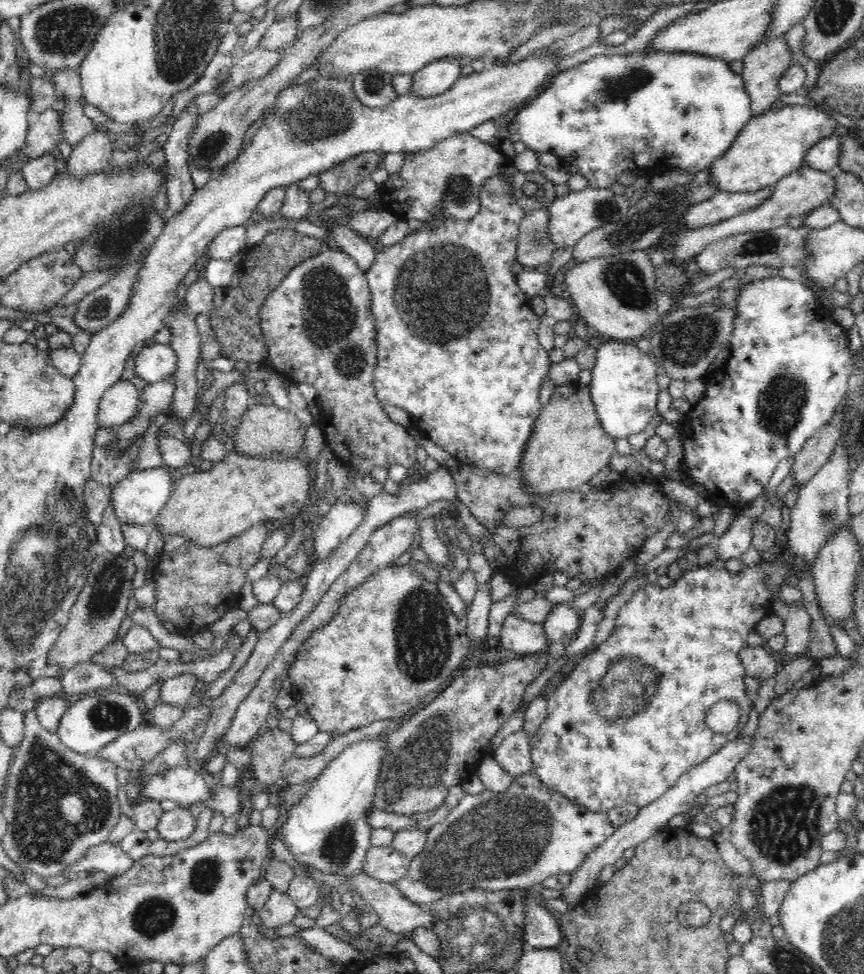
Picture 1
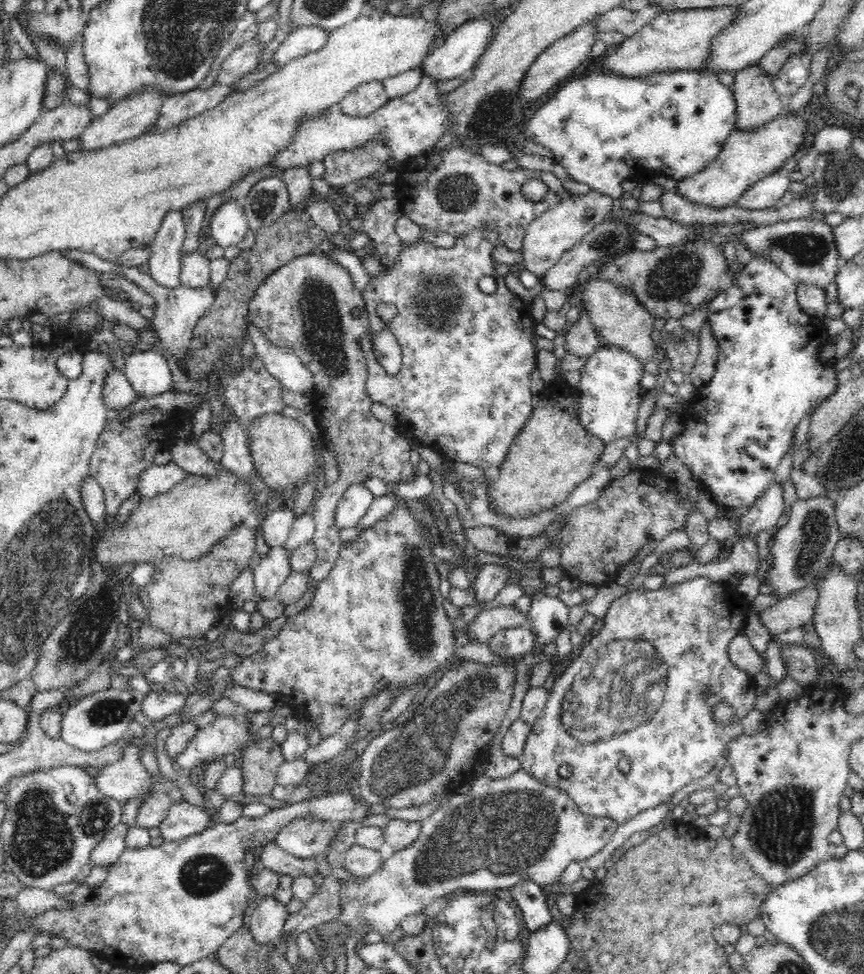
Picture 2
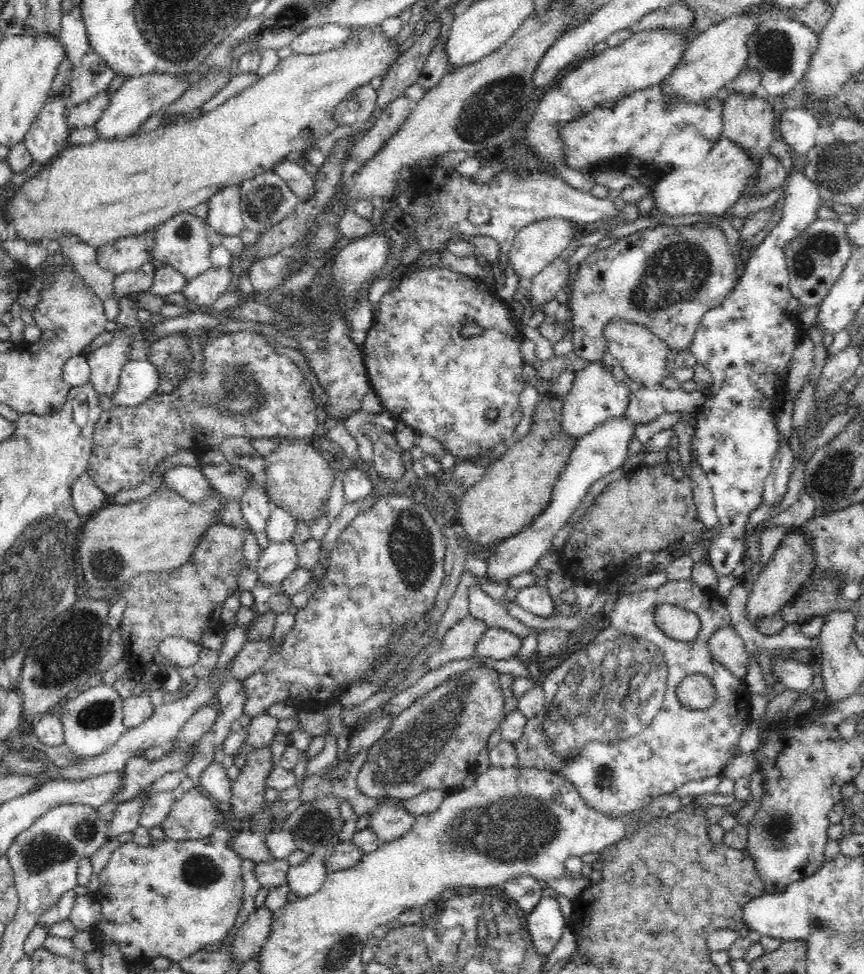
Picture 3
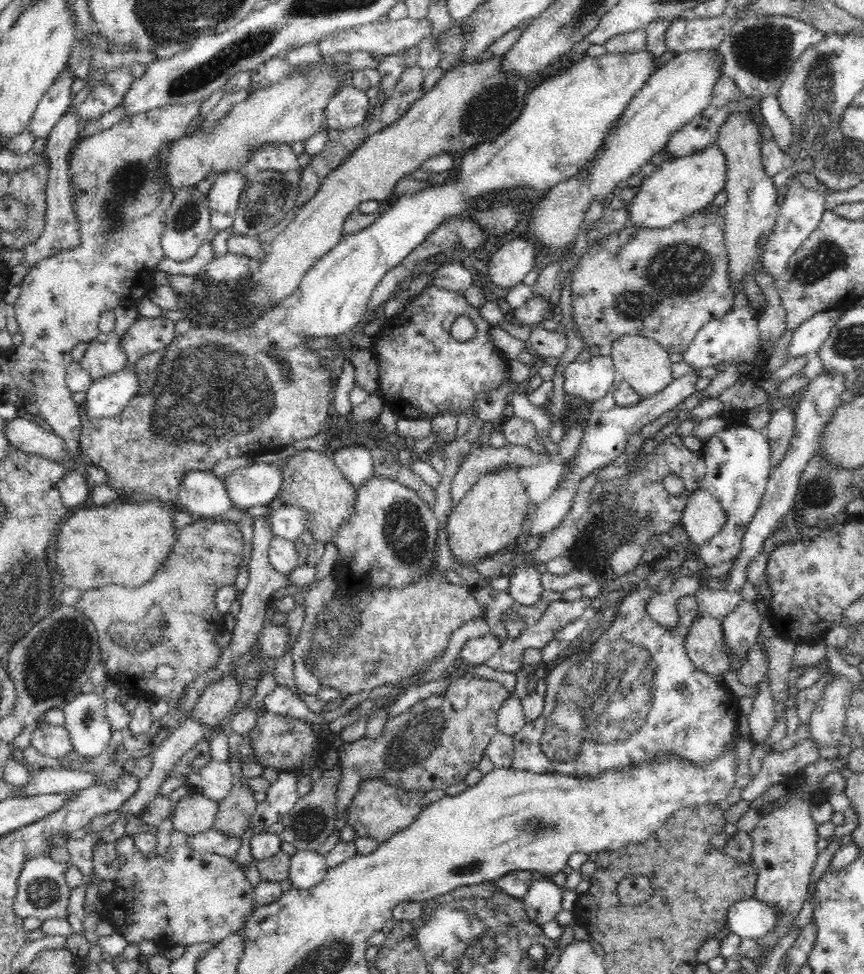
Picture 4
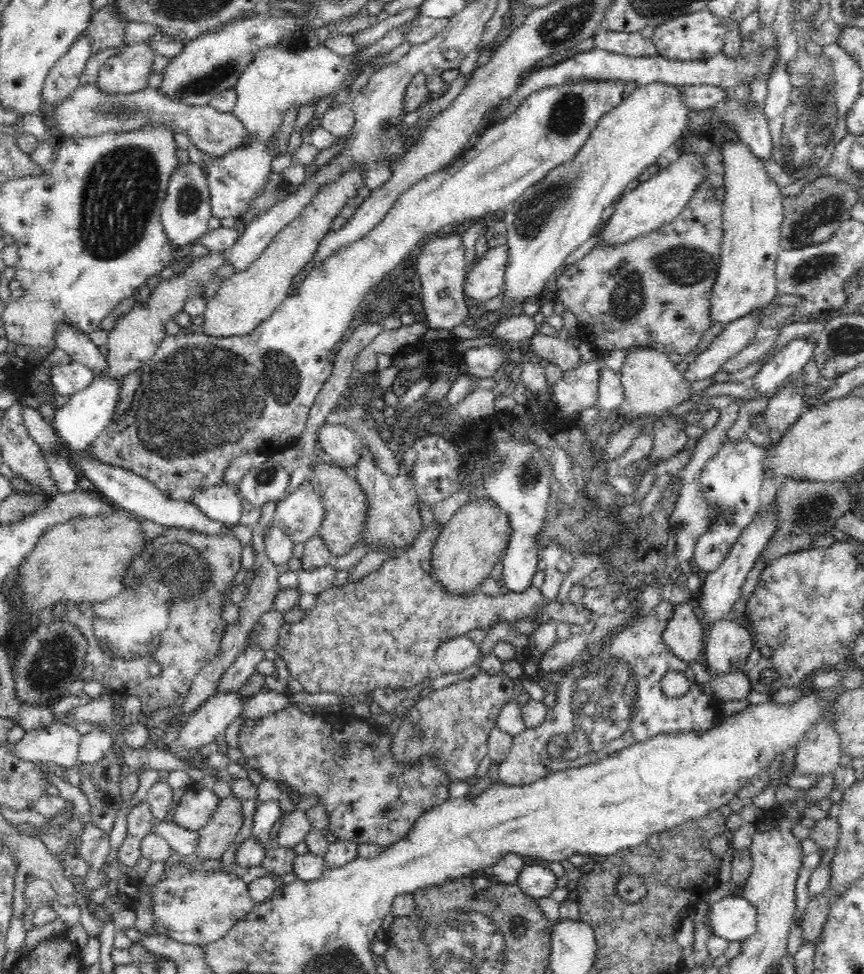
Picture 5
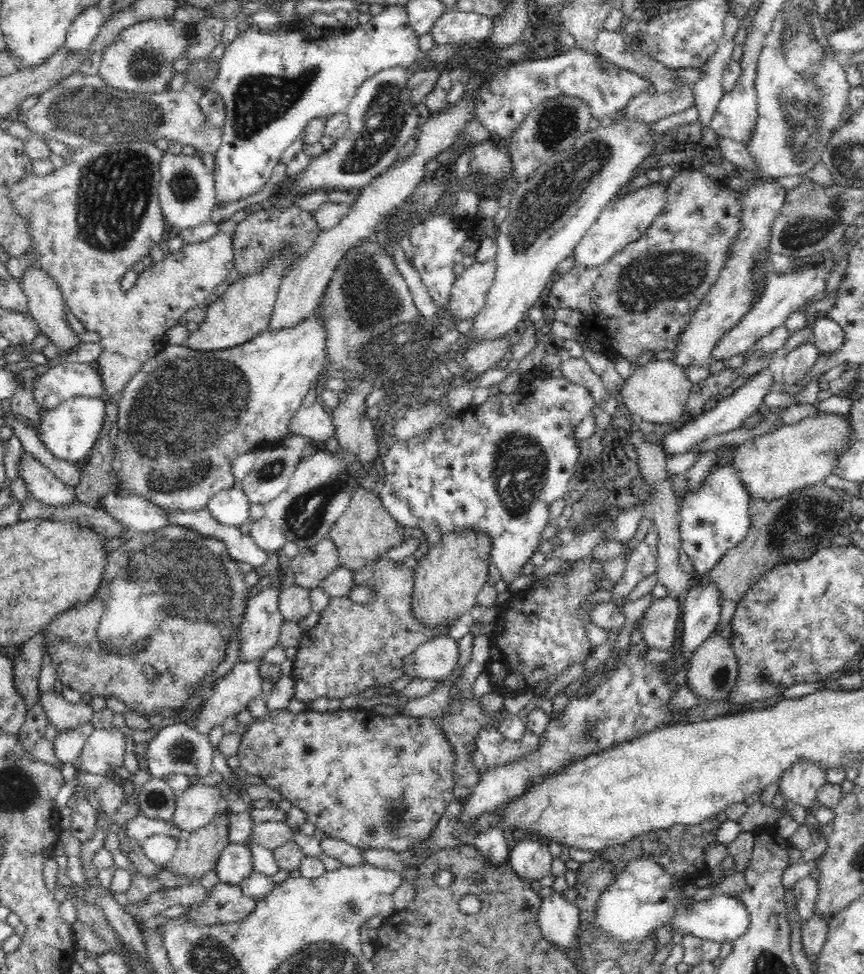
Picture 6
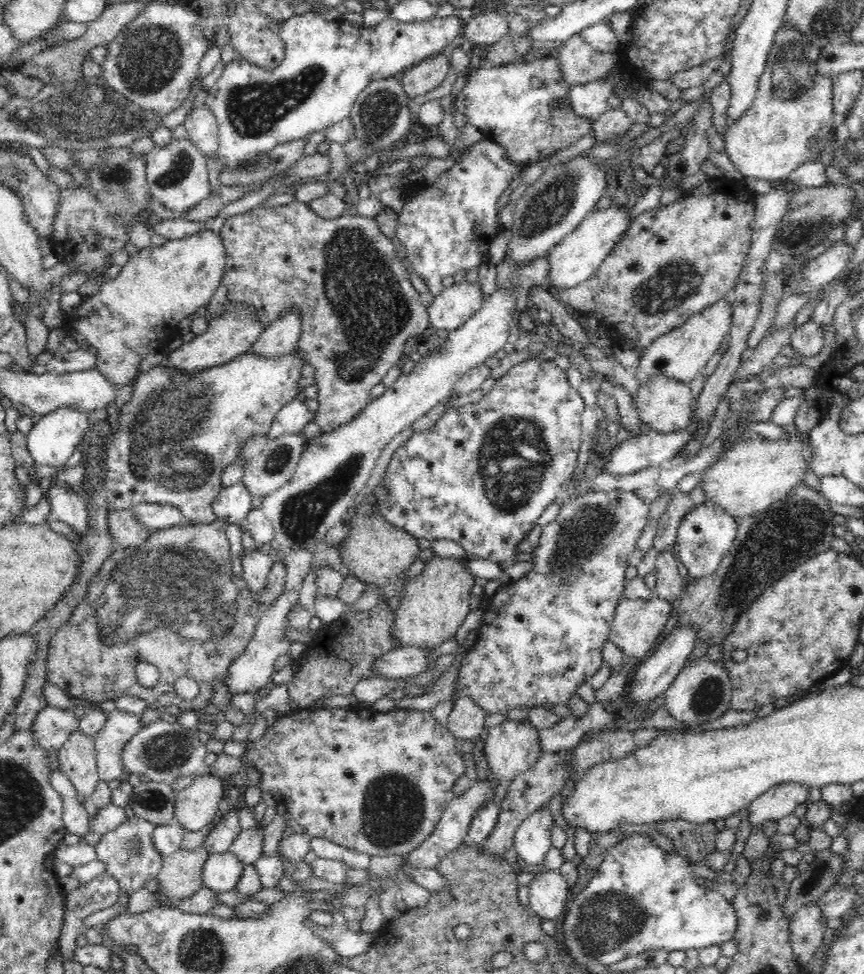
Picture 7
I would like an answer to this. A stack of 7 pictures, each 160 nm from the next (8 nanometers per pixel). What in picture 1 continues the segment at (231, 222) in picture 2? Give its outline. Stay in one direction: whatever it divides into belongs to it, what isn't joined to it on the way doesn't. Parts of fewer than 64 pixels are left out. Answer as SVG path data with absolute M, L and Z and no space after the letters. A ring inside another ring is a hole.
M236 225L224 228L208 245L208 258L215 260L228 260L237 254L243 254L246 250L246 226Z

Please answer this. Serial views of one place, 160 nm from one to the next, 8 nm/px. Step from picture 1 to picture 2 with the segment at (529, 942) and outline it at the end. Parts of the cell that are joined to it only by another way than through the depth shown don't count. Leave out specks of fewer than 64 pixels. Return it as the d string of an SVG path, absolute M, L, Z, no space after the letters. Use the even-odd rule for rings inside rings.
M524 880L509 890L521 908L529 933L542 928L552 920L552 914L546 905L547 897L543 888L536 882Z

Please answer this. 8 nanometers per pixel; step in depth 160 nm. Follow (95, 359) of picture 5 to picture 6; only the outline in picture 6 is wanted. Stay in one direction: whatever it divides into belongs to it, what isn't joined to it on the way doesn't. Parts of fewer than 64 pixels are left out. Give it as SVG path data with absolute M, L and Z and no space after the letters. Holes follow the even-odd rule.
M27 267L19 286L27 297L30 315L34 317L34 321L38 323L38 327L50 339L50 342L64 352L71 351L78 344L82 344L67 321L65 301L53 276L48 275L44 270Z

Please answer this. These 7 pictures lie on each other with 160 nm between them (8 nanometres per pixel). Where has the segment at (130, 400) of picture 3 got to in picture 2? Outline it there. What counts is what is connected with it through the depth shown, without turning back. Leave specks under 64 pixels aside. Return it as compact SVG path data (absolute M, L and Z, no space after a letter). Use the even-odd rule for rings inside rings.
M139 350L125 356L123 373L139 398L150 398L173 390L168 362L159 352Z

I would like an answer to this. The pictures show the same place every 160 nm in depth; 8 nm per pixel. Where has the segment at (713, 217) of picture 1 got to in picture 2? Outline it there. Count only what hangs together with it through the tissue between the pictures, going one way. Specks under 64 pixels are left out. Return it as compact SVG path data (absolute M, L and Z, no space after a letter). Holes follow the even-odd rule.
M780 167L772 174L757 180L736 200L734 205L746 210L758 210L774 206L784 196L784 192L789 190L788 186L790 186L791 181L788 174L786 168Z

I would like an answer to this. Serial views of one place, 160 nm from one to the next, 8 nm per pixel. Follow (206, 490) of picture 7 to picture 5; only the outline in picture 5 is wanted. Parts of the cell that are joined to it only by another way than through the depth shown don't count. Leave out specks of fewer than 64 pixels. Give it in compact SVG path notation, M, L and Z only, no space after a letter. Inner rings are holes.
M586 80L586 82L578 82L578 84L562 84L562 86L552 86L552 88L542 88L538 92L532 92L518 106L518 110L514 110L514 114L510 114L504 122L484 126L474 139L475 141L456 160L448 165L446 169L425 176L413 185L412 188L401 194L400 198L398 198L394 206L390 208L388 214L386 214L376 228L372 228L364 238L352 242L348 246L344 246L342 250L336 252L335 256L328 258L322 263L317 270L314 270L307 276L297 294L294 297L288 297L287 300L284 300L284 303L272 314L272 317L264 320L264 323L261 323L251 334L214 338L204 333L190 335L180 332L176 336L165 336L164 340L161 341L160 347L156 349L154 356L149 361L145 361L140 368L141 381L138 385L138 390L134 394L131 408L128 408L128 413L122 416L120 420L116 420L116 422L112 420L106 430L90 444L88 453L104 464L125 468L149 480L172 500L185 500L192 503L194 494L200 488L225 484L224 472L226 472L226 468L228 468L229 464L235 458L251 452L259 452L271 458L274 454L282 454L284 451L292 448L306 428L310 410L314 406L318 394L324 388L323 384L325 380L328 380L332 374L332 352L341 344L344 333L348 330L352 321L356 319L356 310L358 310L360 302L364 302L364 298L368 296L368 292L372 292L382 282L386 274L394 272L409 256L415 253L428 234L436 234L440 228L444 228L448 224L450 226L456 222L478 219L491 213L502 213L506 205L519 199L527 188L530 188L533 184L538 184L542 180L542 177L546 176L553 168L558 167L563 162L572 160L572 157L582 148L585 140L588 140L592 129L596 128L598 121L623 101L622 92L625 85L619 80Z

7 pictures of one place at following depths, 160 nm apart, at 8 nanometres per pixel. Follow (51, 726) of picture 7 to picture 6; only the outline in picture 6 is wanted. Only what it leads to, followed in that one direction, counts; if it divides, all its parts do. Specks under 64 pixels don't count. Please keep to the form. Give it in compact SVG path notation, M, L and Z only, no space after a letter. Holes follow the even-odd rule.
M59 688L52 693L41 693L39 702L58 733L74 731L74 728L90 722L94 712L87 698L79 703L70 703L62 697Z

